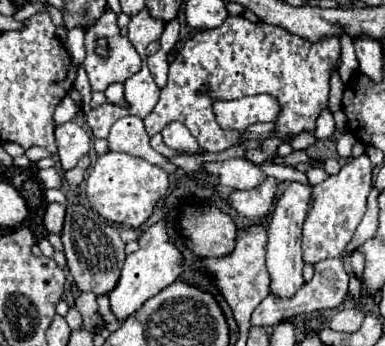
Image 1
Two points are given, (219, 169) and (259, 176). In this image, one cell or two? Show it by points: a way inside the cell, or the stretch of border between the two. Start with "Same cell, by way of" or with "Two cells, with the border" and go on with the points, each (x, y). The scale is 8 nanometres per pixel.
Same cell, by way of (239, 175)

